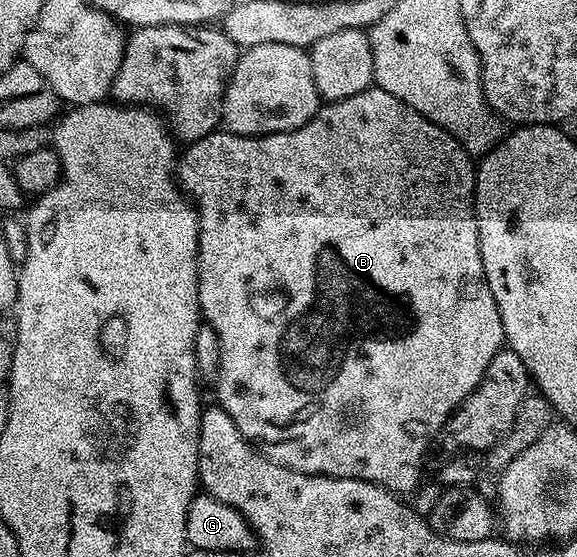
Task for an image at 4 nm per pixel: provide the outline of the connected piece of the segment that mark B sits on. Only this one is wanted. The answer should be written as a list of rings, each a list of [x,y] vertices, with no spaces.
[[[370,86],[370,87],[368,87],[368,88],[366,88],[366,89],[365,89],[365,91],[363,91],[363,92],[360,92],[360,93],[359,93],[359,94],[355,94],[355,95],[354,95],[354,96],[352,96],[352,97],[351,97],[351,98],[347,98],[347,99],[346,99],[346,100],[334,100],[334,101],[332,101],[332,102],[329,102],[329,103],[326,103],[326,104],[325,104],[325,105],[324,105],[324,106],[322,106],[322,107],[320,107],[320,108],[318,108],[318,110],[317,110],[317,113],[315,113],[315,115],[313,115],[313,118],[312,118],[312,119],[311,119],[311,120],[308,120],[308,122],[307,122],[307,123],[306,123],[306,124],[304,124],[304,125],[303,125],[303,126],[299,126],[299,127],[298,127],[298,128],[296,128],[296,130],[294,130],[294,131],[293,131],[293,132],[273,132],[273,133],[272,133],[272,134],[270,134],[270,135],[269,135],[269,136],[237,136],[237,135],[235,135],[235,133],[233,133],[233,132],[231,132],[231,131],[228,131],[228,130],[218,130],[218,131],[216,131],[216,132],[212,132],[212,133],[211,133],[211,134],[207,134],[207,135],[206,135],[206,136],[204,136],[204,137],[203,137],[203,138],[199,138],[199,139],[198,139],[198,140],[195,140],[195,141],[192,141],[192,143],[190,143],[190,144],[189,144],[189,145],[188,145],[188,147],[186,147],[186,148],[189,148],[189,149],[187,149],[187,150],[186,150],[186,152],[185,152],[185,153],[183,153],[183,154],[182,154],[182,156],[181,156],[181,153],[180,153],[180,156],[179,156],[179,159],[178,159],[178,160],[177,160],[177,161],[176,161],[176,164],[175,164],[175,180],[176,180],[176,183],[177,183],[177,184],[178,184],[178,185],[179,185],[179,187],[180,187],[180,189],[181,189],[181,191],[182,191],[182,192],[184,192],[184,193],[185,193],[185,195],[186,195],[186,196],[188,196],[188,197],[189,197],[189,199],[190,199],[190,200],[192,200],[192,202],[193,202],[193,207],[194,207],[194,208],[196,208],[196,210],[197,210],[197,217],[198,217],[198,218],[199,218],[199,242],[198,242],[198,243],[197,243],[197,289],[198,289],[198,290],[199,290],[199,306],[200,306],[200,307],[201,307],[201,315],[202,315],[202,317],[203,317],[203,320],[204,320],[204,323],[207,323],[207,324],[210,324],[210,325],[211,325],[211,327],[212,327],[212,328],[213,328],[213,329],[214,329],[214,330],[215,330],[215,334],[219,334],[219,374],[218,374],[218,375],[217,375],[217,382],[216,382],[216,385],[215,385],[215,391],[217,391],[217,400],[216,400],[216,403],[217,403],[217,404],[218,404],[218,405],[219,405],[219,406],[220,406],[220,408],[222,408],[222,409],[223,409],[223,411],[224,411],[224,412],[225,412],[225,413],[227,413],[227,414],[228,414],[228,415],[229,415],[229,416],[230,416],[230,418],[232,418],[232,420],[233,420],[233,421],[234,421],[234,422],[235,422],[235,426],[236,426],[236,427],[237,427],[237,428],[238,428],[238,430],[240,430],[240,432],[241,432],[241,435],[242,435],[242,436],[244,436],[244,437],[245,437],[245,439],[246,439],[246,440],[248,440],[248,441],[249,441],[249,443],[250,443],[250,444],[252,444],[252,445],[254,445],[254,446],[256,446],[256,447],[257,447],[257,448],[258,448],[258,449],[259,449],[259,451],[260,451],[260,453],[261,453],[261,455],[262,455],[262,456],[265,456],[265,457],[266,457],[266,458],[267,458],[267,459],[268,459],[268,460],[273,460],[273,461],[275,461],[275,462],[276,462],[276,464],[281,464],[281,465],[282,465],[282,466],[283,466],[283,467],[284,467],[284,468],[290,468],[290,469],[291,469],[291,470],[295,470],[295,471],[296,471],[296,472],[302,472],[302,473],[303,473],[303,474],[307,474],[307,475],[308,475],[308,476],[330,476],[330,477],[331,477],[331,478],[351,478],[351,479],[352,479],[352,480],[366,480],[366,481],[367,481],[367,482],[371,482],[371,483],[372,483],[372,484],[377,484],[377,485],[378,485],[378,486],[379,486],[379,487],[381,487],[381,488],[386,488],[386,490],[388,490],[388,491],[389,491],[389,492],[391,492],[391,493],[394,493],[394,494],[406,494],[406,493],[405,493],[405,492],[409,492],[409,491],[411,491],[411,490],[412,490],[412,488],[413,488],[413,487],[415,487],[415,486],[416,486],[416,484],[417,484],[417,483],[419,483],[419,482],[420,482],[420,480],[421,480],[421,459],[423,459],[423,458],[424,458],[424,456],[425,456],[425,451],[427,451],[427,450],[428,450],[428,448],[429,448],[429,439],[431,439],[431,438],[432,438],[432,436],[433,436],[433,435],[435,435],[435,434],[436,434],[436,432],[437,432],[437,431],[439,431],[439,430],[440,430],[440,428],[441,428],[441,431],[442,431],[442,429],[444,429],[444,428],[445,428],[445,427],[446,427],[446,425],[448,425],[448,423],[449,423],[449,418],[450,418],[450,416],[452,416],[452,415],[453,415],[453,413],[454,413],[454,412],[456,412],[456,411],[457,411],[457,407],[459,407],[459,406],[460,406],[460,405],[461,405],[461,403],[462,403],[462,402],[463,402],[463,401],[464,401],[464,400],[466,400],[466,398],[467,398],[467,397],[468,397],[468,396],[470,396],[470,395],[471,395],[471,394],[472,394],[472,393],[473,393],[473,391],[474,391],[474,390],[475,390],[475,386],[479,386],[479,382],[480,382],[480,381],[481,381],[481,379],[482,379],[482,378],[483,378],[483,374],[484,374],[484,373],[485,373],[485,371],[486,371],[486,370],[487,370],[487,366],[491,366],[491,358],[495,358],[495,354],[499,354],[499,353],[500,353],[500,352],[501,352],[501,349],[502,349],[502,347],[503,347],[503,345],[504,345],[504,344],[505,344],[505,331],[504,331],[504,330],[503,330],[503,322],[502,322],[502,321],[501,321],[501,319],[500,319],[500,318],[499,318],[499,306],[495,306],[495,298],[494,298],[494,297],[493,297],[493,295],[492,295],[492,294],[491,294],[491,290],[490,290],[490,289],[489,289],[489,287],[488,287],[488,286],[487,286],[487,278],[486,278],[486,277],[485,277],[485,271],[484,271],[484,270],[483,270],[483,258],[482,258],[482,257],[481,257],[481,251],[480,251],[480,250],[479,250],[479,230],[478,230],[478,229],[477,229],[477,210],[476,210],[476,207],[475,207],[475,189],[476,189],[476,186],[477,186],[477,177],[476,177],[476,175],[475,175],[475,164],[474,164],[474,161],[473,161],[473,160],[472,160],[472,159],[471,159],[471,157],[470,157],[470,155],[469,155],[469,153],[467,153],[467,152],[465,152],[465,151],[464,151],[464,150],[463,150],[463,146],[462,146],[462,145],[461,145],[461,144],[460,144],[460,143],[459,143],[459,142],[458,142],[458,141],[457,141],[457,140],[456,140],[456,139],[455,139],[455,138],[454,138],[454,136],[452,136],[452,135],[451,135],[451,134],[447,134],[447,133],[446,133],[446,132],[445,132],[445,131],[444,131],[444,130],[442,130],[442,129],[441,129],[441,128],[440,128],[440,127],[439,127],[439,126],[435,126],[435,125],[434,125],[434,124],[433,124],[433,123],[431,123],[431,121],[429,121],[429,120],[428,120],[428,119],[427,119],[427,118],[423,118],[423,117],[422,117],[422,116],[421,116],[421,115],[420,115],[420,114],[419,114],[419,113],[418,113],[418,112],[416,112],[416,111],[415,111],[415,110],[411,110],[411,106],[407,106],[407,105],[406,105],[406,104],[404,104],[404,103],[403,103],[403,102],[399,102],[399,98],[395,98],[395,94],[387,94],[387,90],[383,90],[383,89],[382,89],[382,88],[378,88],[378,87],[376,87],[376,86]]]

